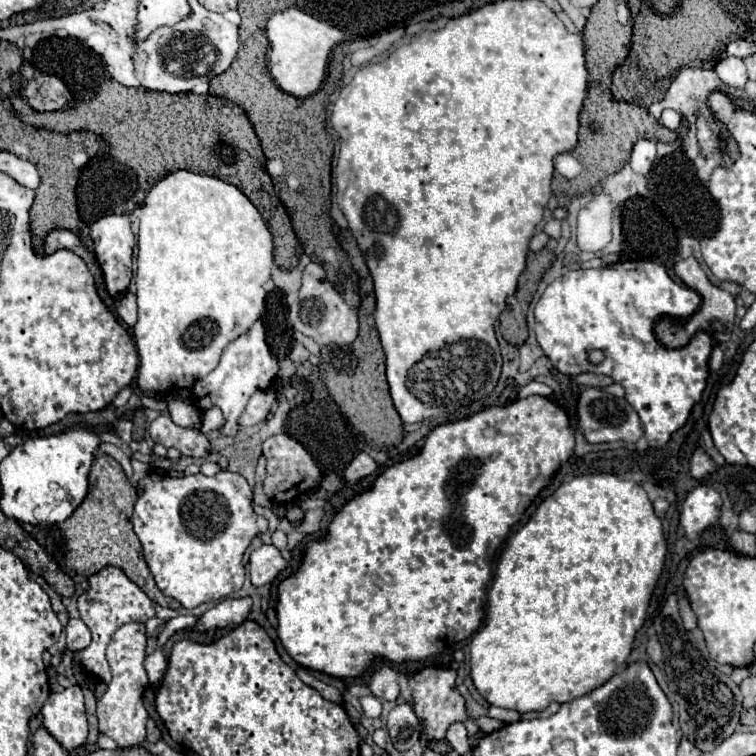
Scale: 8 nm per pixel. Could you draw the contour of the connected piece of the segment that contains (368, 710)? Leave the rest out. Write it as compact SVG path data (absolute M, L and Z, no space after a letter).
M367 695L361 699L361 707L363 707L363 713L367 717L379 717L381 715L381 701L373 695Z

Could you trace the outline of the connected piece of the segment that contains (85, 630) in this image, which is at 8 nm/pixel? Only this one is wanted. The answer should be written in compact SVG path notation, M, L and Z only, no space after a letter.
M69 619L67 627L65 627L65 635L67 651L71 651L71 653L81 651L81 649L89 647L89 643L91 643L91 631L81 619Z

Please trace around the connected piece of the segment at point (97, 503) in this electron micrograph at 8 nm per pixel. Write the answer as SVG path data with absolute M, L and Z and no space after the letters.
M97 455L89 473L89 493L85 501L75 509L69 519L49 527L45 549L67 571L75 571L87 577L99 573L109 565L119 567L133 583L137 583L149 595L151 601L159 603L161 607L171 607L171 599L157 589L153 575L143 559L141 543L133 531L131 515L135 501L137 491L129 483L121 465L109 455Z

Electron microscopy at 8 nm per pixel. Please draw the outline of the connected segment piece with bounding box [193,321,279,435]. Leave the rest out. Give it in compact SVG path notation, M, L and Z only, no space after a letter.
M255 321L253 327L247 333L243 333L241 337L237 337L235 341L231 341L227 345L227 349L221 355L221 361L219 361L217 369L213 369L207 377L203 377L195 383L193 391L197 395L197 405L201 409L209 409L209 407L217 405L227 419L227 423L221 431L225 435L235 435L237 429L239 429L237 419L245 411L245 405L247 405L249 397L255 391L270 387L272 381L277 378L278 371L278 360L271 355L269 347L267 347L267 341L265 341L265 327L263 327L261 321Z

